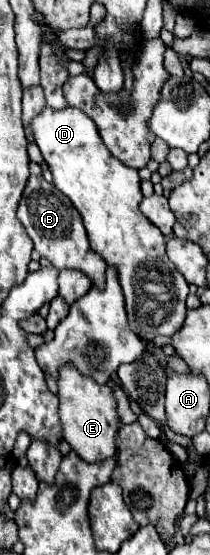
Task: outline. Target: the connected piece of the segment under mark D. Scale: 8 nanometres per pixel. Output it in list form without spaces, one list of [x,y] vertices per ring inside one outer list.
[[[44,107],[34,119],[32,131],[54,175],[54,187],[68,195],[72,205],[80,211],[92,249],[118,271],[130,329],[142,341],[152,341],[156,335],[174,335],[186,317],[188,283],[184,275],[176,271],[174,263],[170,263],[162,231],[138,209],[142,201],[138,171],[124,167],[122,161],[110,155],[94,121],[80,109],[66,107],[54,111]]]

